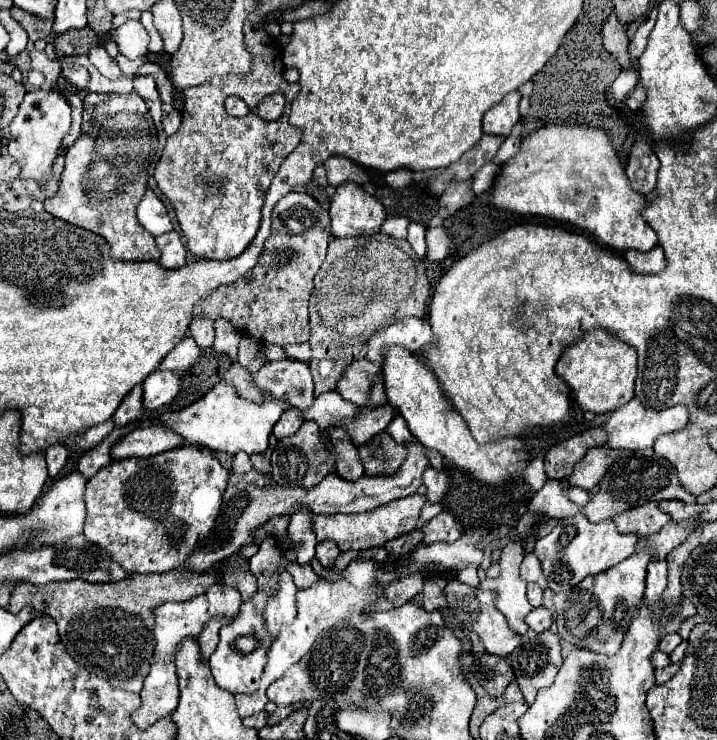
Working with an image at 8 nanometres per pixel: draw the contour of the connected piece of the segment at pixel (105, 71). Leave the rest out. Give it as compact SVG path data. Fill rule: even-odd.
M91 46L91 50L87 52L87 58L91 60L91 64L103 74L103 76L107 76L107 78L121 78L123 74L121 74L121 70L119 70L119 66L109 58L109 54L107 54L107 50L103 48L103 46Z

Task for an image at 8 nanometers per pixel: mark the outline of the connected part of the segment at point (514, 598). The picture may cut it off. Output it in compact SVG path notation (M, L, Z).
M511 530L507 538L509 542L501 548L499 576L483 580L479 588L495 592L495 608L507 618L511 630L523 636L529 630L529 626L523 620L533 610L525 598L527 584L519 578L519 564L523 560L523 542L515 530Z

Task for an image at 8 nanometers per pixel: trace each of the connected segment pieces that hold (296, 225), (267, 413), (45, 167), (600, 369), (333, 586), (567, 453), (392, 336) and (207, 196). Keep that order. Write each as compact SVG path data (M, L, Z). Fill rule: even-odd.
M289 192L273 208L271 234L265 240L257 266L235 284L219 286L193 308L195 316L229 320L239 332L251 334L265 344L297 344L309 340L307 302L313 278L325 260L329 244L329 216L311 196Z
M219 382L211 388L211 392L207 392L201 400L193 402L191 406L179 412L163 414L161 422L171 430L177 430L177 434L181 434L183 438L189 438L189 442L201 442L201 446L209 446L209 450L221 450L227 454L255 454L267 450L267 438L273 432L277 418L281 418L281 414L287 410L291 410L291 404L285 400L255 404L237 396L231 384Z
M41 88L25 94L25 100L19 106L19 114L11 122L11 142L9 154L21 164L23 180L47 180L51 164L57 158L59 144L71 128L71 108L59 92L45 92Z
M593 328L577 338L573 346L569 344L563 350L555 372L569 384L577 408L605 414L633 398L633 384L637 376L637 350L631 344L619 340L609 330Z
M345 578L341 580L317 580L313 582L309 588L305 590L299 590L297 594L297 618L293 620L293 624L289 626L289 630L283 630L281 632L281 638L277 638L277 642L271 644L269 652L267 652L267 666L261 674L261 684L259 684L259 690L253 692L249 698L235 698L235 706L237 706L237 712L241 718L247 718L247 716L253 716L257 712L261 712L267 704L267 696L265 696L265 688L275 682L277 678L281 678L293 664L297 664L315 644L317 636L335 626L337 622L341 620L347 620L351 614L361 614L365 612L367 606L373 606L379 598L381 598L381 590L377 586L371 586L367 590L361 590L361 588L353 588L353 584L349 584Z
M591 428L583 434L571 436L569 440L551 446L545 456L547 478L555 478L555 480L567 478L573 472L575 462L579 462L585 456L585 452L593 446L601 446L601 430L597 428Z
M403 318L403 320L395 320L389 326L377 330L373 334L373 344L369 344L369 354L367 358L371 362L381 362L381 354L385 352L387 346L403 346L411 352L417 352L419 348L423 348L425 344L429 344L433 340L433 332L431 332L431 324L423 318Z
M249 16L243 26L245 34L245 48L251 54L253 66L251 72L245 76L213 76L205 84L187 88L185 94L185 106L181 114L181 126L179 130L167 138L165 150L155 166L155 180L159 190L169 198L169 202L175 208L179 226L185 234L187 248L195 258L209 258L209 260L229 260L239 256L255 238L259 226L261 226L261 210L265 204L265 194L271 186L271 180L275 178L279 166L283 160L299 146L301 142L301 130L289 124L289 112L291 102L295 94L299 92L299 84L289 84L283 80L283 62L281 62L281 50L275 46L277 40L271 38L263 30L265 16ZM281 92L285 96L285 112L275 122L265 122L255 114L257 104L267 96ZM239 96L251 112L243 118L233 118L225 112L225 98Z

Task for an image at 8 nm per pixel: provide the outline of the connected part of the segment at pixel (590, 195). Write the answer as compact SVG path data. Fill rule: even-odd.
M551 124L539 128L527 136L519 152L499 168L489 202L505 212L569 222L591 232L613 250L629 250L625 252L625 260L633 272L649 274L665 268L663 248L655 246L657 234L641 216L647 200L631 188L625 168L611 146L611 138L601 128L583 124Z

